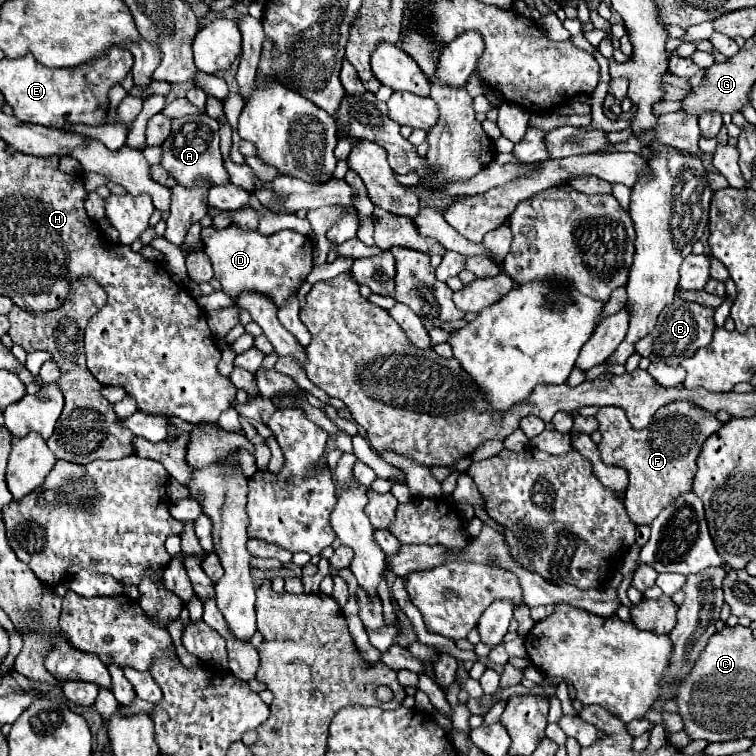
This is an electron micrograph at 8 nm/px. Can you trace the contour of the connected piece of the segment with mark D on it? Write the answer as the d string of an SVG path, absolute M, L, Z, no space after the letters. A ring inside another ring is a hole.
M228 225L222 231L206 227L202 229L202 243L204 253L212 261L214 277L222 283L222 291L234 301L244 291L258 291L282 307L302 287L306 275L312 271L314 243L296 231L278 231L264 237L258 231L240 231L236 225Z

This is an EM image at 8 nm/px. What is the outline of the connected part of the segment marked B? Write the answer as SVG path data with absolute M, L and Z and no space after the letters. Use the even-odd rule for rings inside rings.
M674 299L672 305L664 307L660 319L652 333L648 333L640 343L636 343L636 351L650 361L662 361L668 365L680 365L682 359L692 357L698 349L706 347L712 341L712 333L716 329L714 309L698 303L684 303L682 299Z

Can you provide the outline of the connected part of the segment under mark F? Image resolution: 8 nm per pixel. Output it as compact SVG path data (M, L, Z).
M688 401L664 405L660 411L656 411L652 423L642 431L634 431L624 411L620 411L618 407L600 407L594 417L600 425L598 431L602 433L602 441L598 445L602 461L620 465L630 475L630 487L626 491L624 505L628 517L636 525L650 525L652 519L676 495L682 495L684 491L692 489L696 457L700 453L700 447L706 441L706 437L710 437L714 431L722 427L716 415Z

